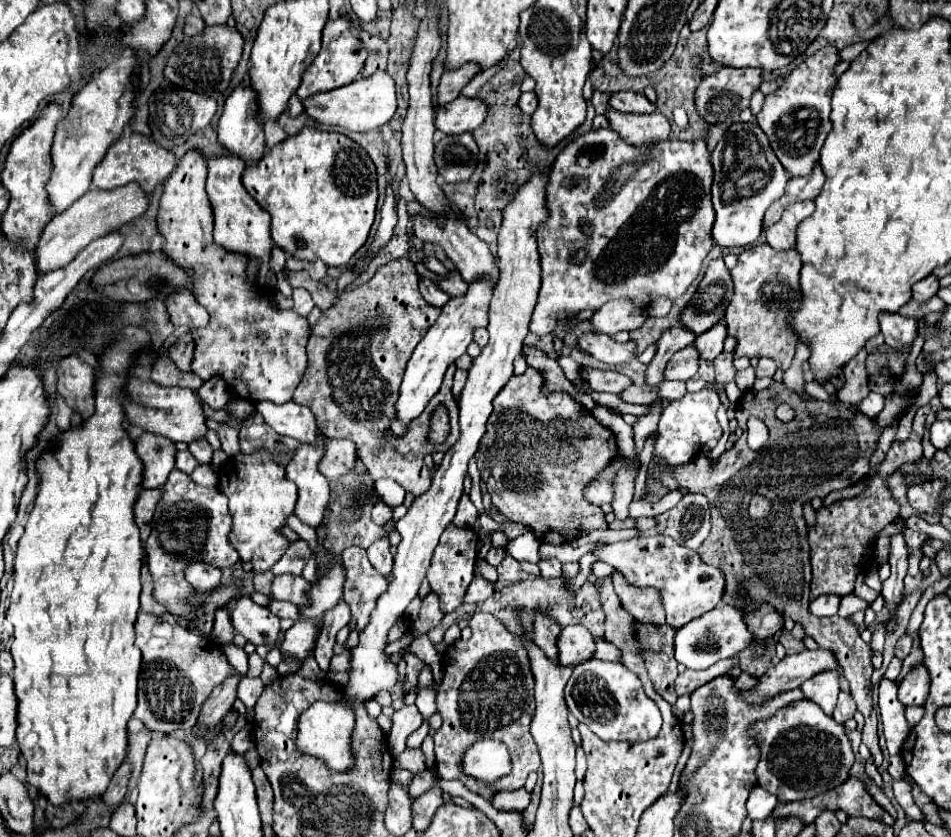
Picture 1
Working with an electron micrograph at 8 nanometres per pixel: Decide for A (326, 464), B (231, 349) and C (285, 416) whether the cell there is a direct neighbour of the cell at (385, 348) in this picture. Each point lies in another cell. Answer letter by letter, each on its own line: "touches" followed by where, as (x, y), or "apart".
A: touches (342, 438)
B: touches (307, 362)
C: touches (311, 411)

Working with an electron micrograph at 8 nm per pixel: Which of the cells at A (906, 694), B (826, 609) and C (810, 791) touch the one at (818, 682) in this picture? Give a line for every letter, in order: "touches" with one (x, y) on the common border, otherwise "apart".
A: apart
B: apart
C: touches (818, 706)

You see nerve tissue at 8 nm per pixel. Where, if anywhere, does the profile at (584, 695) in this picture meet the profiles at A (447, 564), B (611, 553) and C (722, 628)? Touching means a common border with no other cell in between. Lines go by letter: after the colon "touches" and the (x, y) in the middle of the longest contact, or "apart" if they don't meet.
A: apart
B: apart
C: apart

